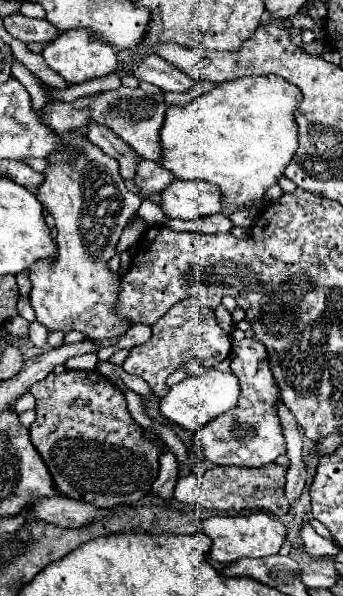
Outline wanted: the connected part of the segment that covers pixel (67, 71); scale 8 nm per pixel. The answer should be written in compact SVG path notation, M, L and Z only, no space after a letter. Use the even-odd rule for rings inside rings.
M85 28L63 32L55 42L51 42L43 50L43 58L49 68L53 68L59 76L65 78L67 84L79 84L79 82L85 82L91 78L107 76L113 70L117 70L117 54L115 54L113 46L95 38L95 34Z

